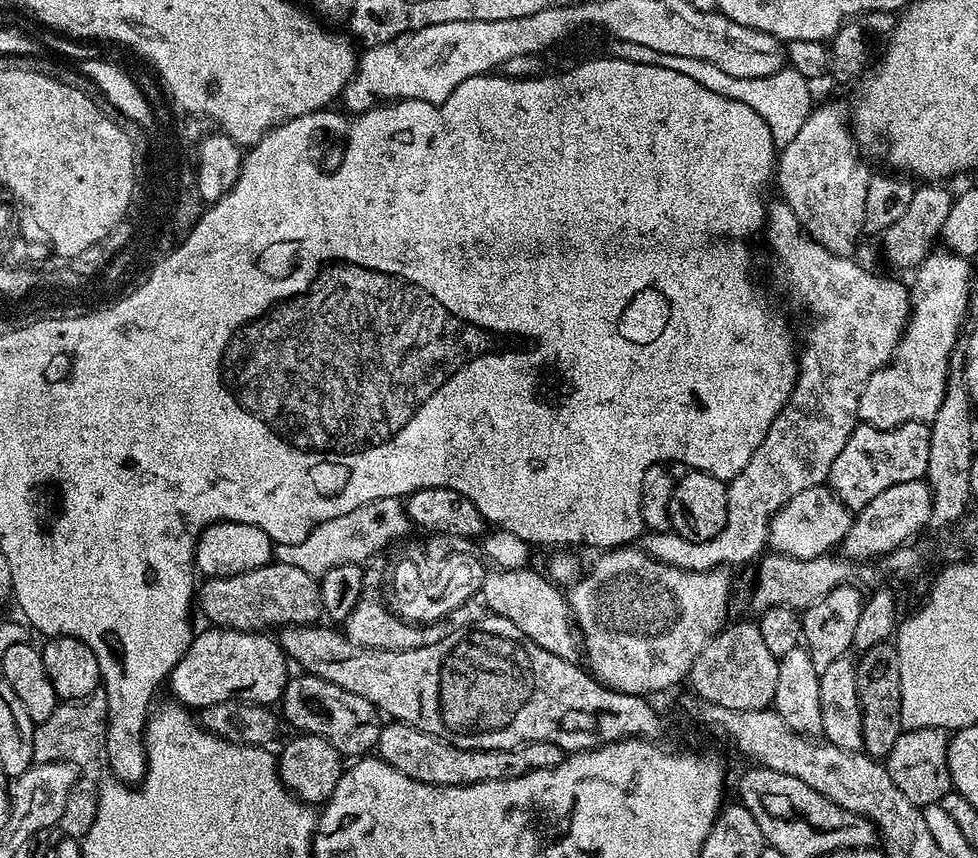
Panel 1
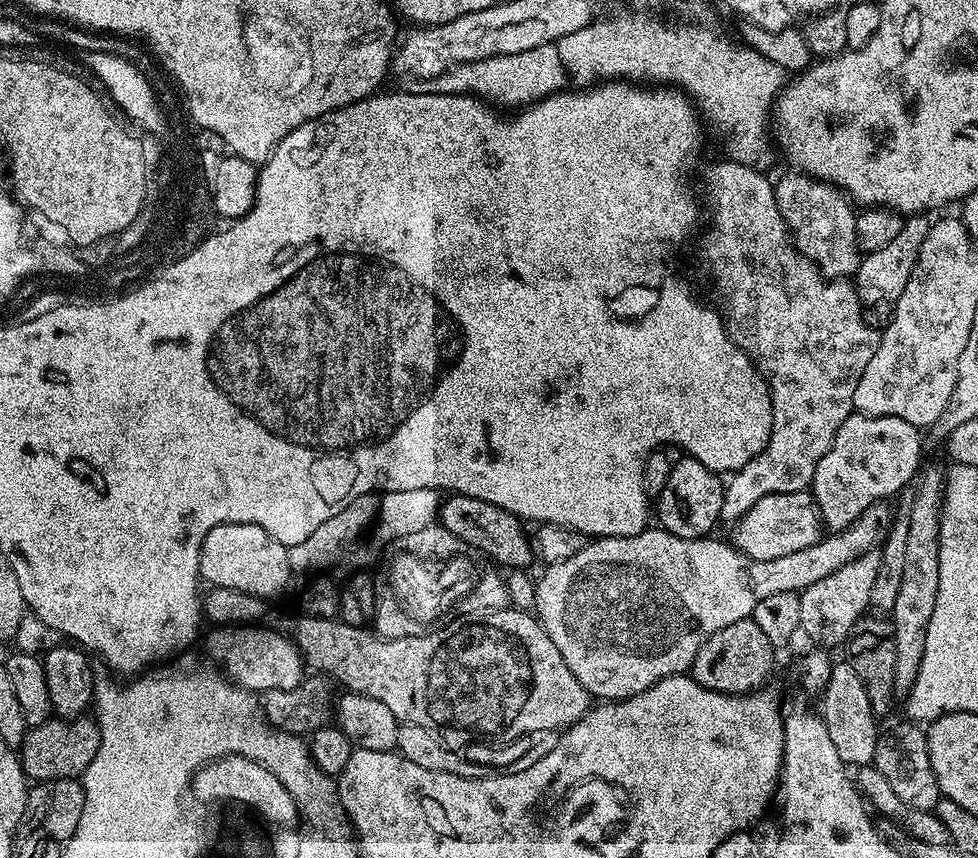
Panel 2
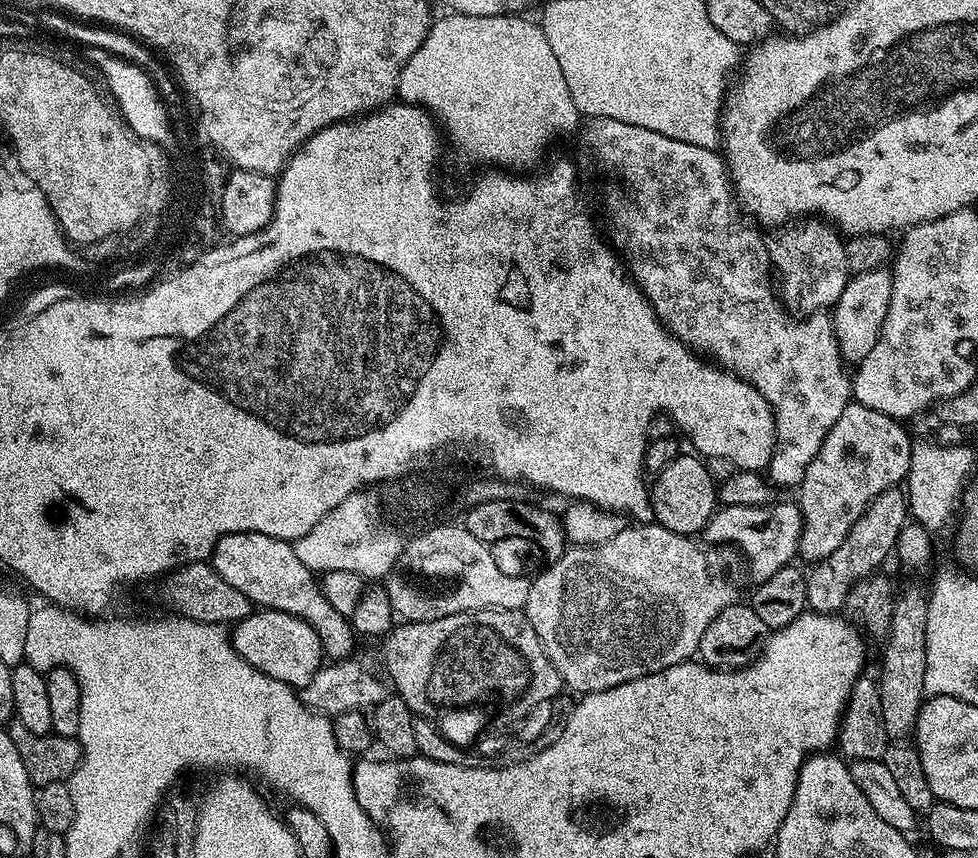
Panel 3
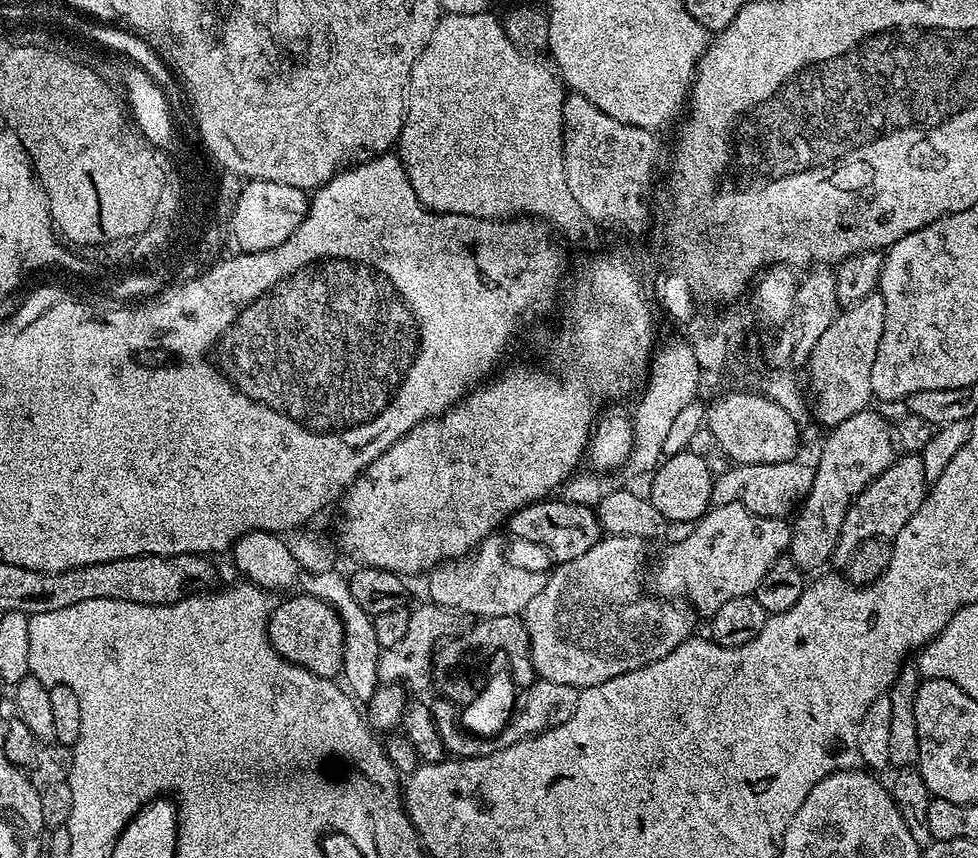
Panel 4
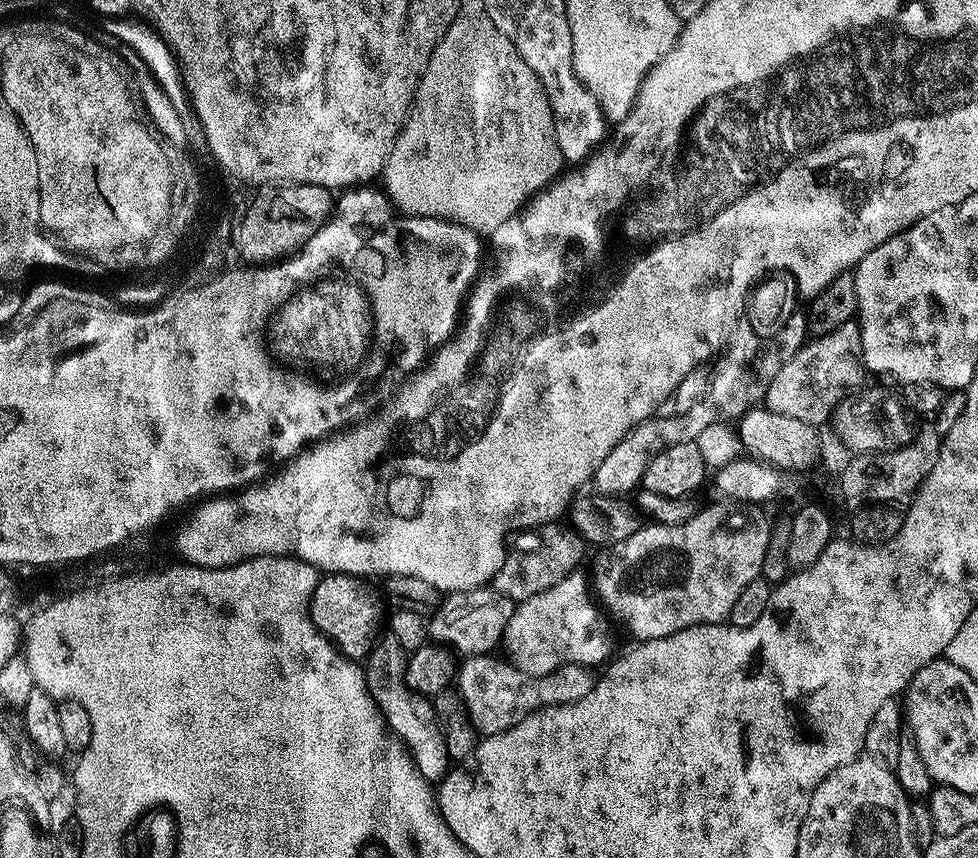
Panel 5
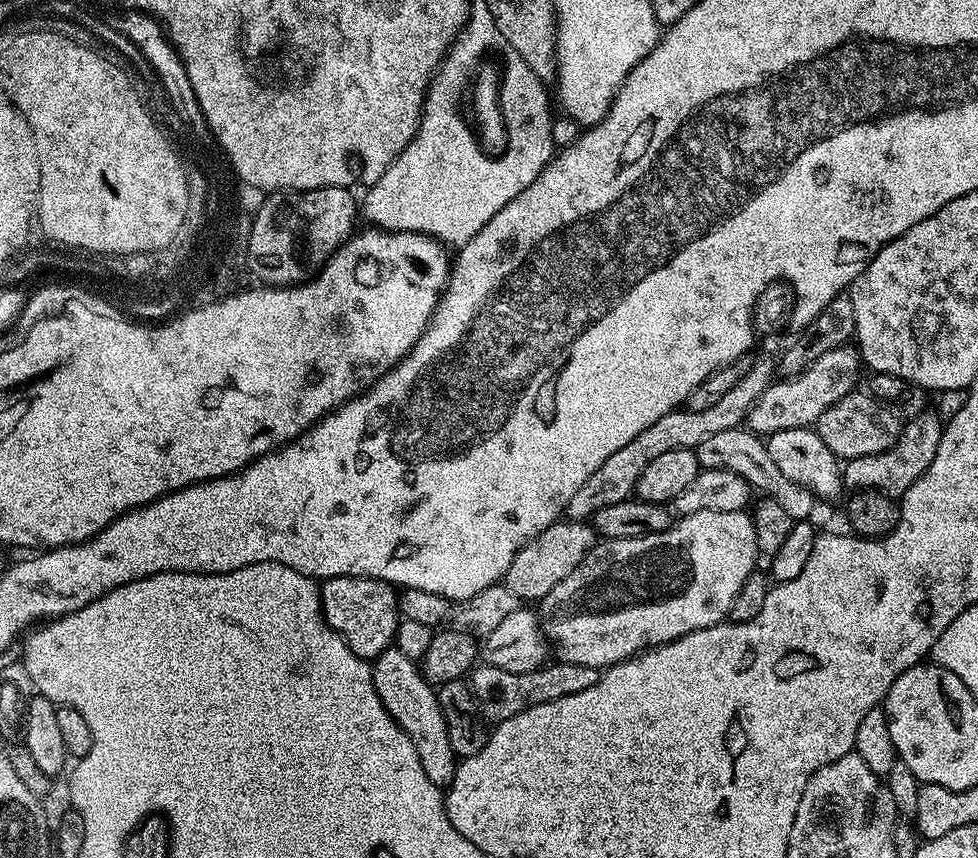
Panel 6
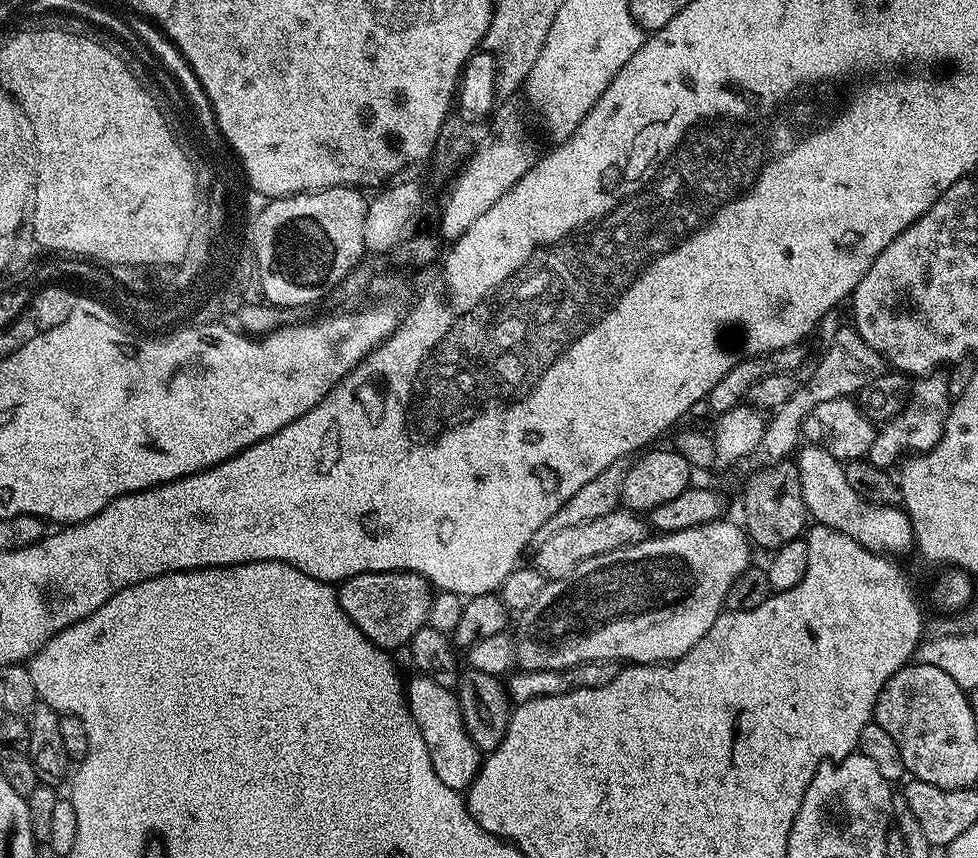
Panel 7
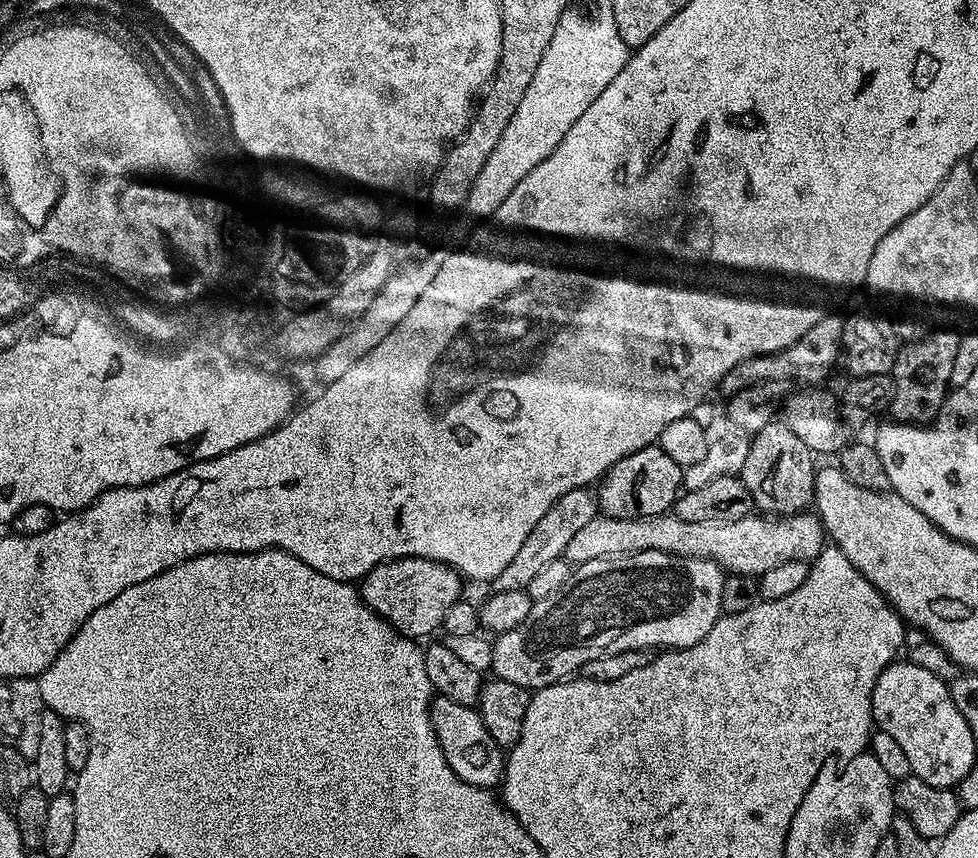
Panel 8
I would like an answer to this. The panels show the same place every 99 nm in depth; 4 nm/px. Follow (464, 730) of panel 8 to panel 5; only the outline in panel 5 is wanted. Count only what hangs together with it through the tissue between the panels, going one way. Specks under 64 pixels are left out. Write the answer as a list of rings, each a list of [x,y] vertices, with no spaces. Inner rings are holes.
[[[385,642],[381,648],[373,647],[369,651],[366,663],[368,663],[368,666],[366,664],[368,695],[371,696],[373,704],[376,705],[384,724],[390,729],[391,735],[402,741],[403,747],[408,756],[411,757],[415,768],[419,770],[425,780],[429,782],[443,780],[444,773],[450,767],[448,750],[441,731],[433,721],[432,725],[420,713],[418,702],[420,700],[409,691],[404,683],[405,653],[391,643]]]

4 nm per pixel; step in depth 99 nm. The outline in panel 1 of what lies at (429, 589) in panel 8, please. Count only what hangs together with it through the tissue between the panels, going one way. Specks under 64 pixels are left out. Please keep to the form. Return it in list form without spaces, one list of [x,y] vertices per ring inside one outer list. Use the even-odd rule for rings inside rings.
[[[219,626],[205,627],[205,632],[197,631],[192,637],[192,644],[186,654],[174,666],[170,677],[172,692],[179,703],[192,710],[201,710],[214,706],[216,703],[252,701],[256,704],[275,705],[283,697],[284,688],[289,682],[290,661],[283,648],[271,635],[260,630],[239,632],[237,628],[222,628]]]

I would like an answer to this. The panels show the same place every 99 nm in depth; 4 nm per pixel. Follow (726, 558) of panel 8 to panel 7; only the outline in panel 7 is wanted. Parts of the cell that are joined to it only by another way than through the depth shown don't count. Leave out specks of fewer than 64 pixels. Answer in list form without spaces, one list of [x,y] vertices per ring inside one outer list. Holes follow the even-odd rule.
[[[617,510],[582,522],[578,526],[566,526],[562,530],[551,532],[549,536],[543,537],[535,545],[537,548],[534,567],[548,580],[566,578],[566,574],[570,574],[570,570],[574,570],[574,566],[586,562],[586,558],[594,558],[598,554],[618,550],[627,544],[642,542],[646,539],[644,528],[646,529],[645,521],[631,510]]]

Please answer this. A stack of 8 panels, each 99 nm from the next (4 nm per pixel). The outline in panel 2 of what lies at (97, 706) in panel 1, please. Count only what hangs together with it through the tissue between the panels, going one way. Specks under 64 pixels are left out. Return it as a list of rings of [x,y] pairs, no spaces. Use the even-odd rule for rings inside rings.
[[[91,715],[76,716],[72,720],[53,718],[29,728],[20,743],[18,755],[24,775],[32,782],[53,782],[60,779],[83,777],[86,766],[94,762],[100,745],[100,728]]]

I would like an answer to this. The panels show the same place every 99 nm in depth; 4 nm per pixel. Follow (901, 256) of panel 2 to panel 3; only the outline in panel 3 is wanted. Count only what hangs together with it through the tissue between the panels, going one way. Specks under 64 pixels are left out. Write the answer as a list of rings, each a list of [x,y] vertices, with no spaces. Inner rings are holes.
[[[887,267],[855,273],[849,279],[846,290],[842,290],[842,298],[838,298],[834,305],[832,327],[836,330],[840,352],[849,365],[859,366],[880,341],[880,331],[890,310],[891,293],[892,273]]]

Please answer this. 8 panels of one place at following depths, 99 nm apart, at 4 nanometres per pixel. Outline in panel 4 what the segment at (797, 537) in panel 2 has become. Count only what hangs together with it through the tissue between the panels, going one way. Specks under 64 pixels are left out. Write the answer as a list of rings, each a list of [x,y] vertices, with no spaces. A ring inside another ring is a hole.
[[[740,504],[709,507],[691,528],[692,532],[674,541],[657,558],[647,587],[665,602],[689,600],[691,607],[704,618],[712,617],[718,606],[730,602],[730,598],[753,595],[766,570],[787,553],[792,537],[787,519],[760,517]]]

